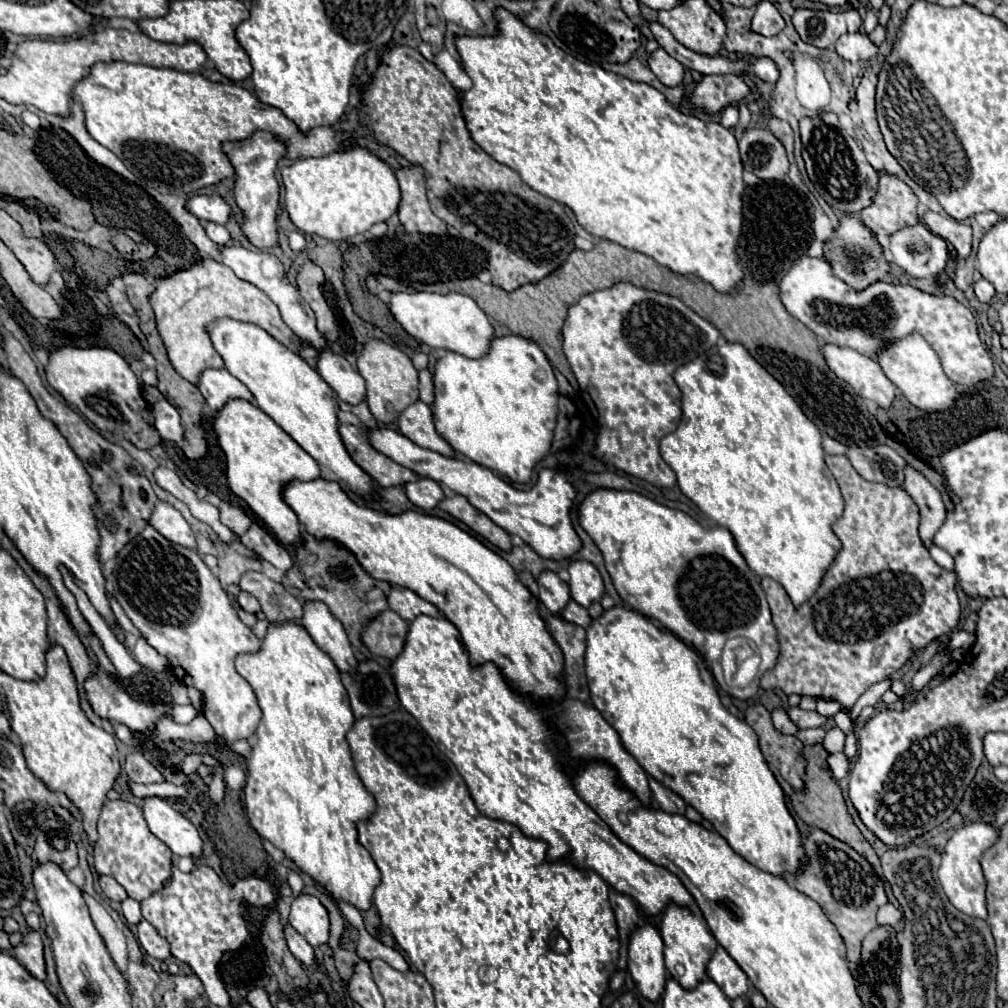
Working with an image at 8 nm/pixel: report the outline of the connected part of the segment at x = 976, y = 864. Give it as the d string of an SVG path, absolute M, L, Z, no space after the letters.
M971 822L959 828L943 848L943 860L939 866L939 882L949 898L949 902L963 914L973 918L987 918L985 906L985 876L981 870L981 856L997 842L999 830L987 822Z

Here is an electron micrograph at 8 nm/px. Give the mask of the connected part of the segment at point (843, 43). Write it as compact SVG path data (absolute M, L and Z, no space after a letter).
M845 34L837 40L835 52L849 62L859 62L859 60L869 60L871 56L877 54L877 46L865 36L865 34Z

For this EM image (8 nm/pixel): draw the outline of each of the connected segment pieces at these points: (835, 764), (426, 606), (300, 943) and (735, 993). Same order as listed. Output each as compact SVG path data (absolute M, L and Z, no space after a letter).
M831 754L827 762L829 762L829 768L831 768L831 772L833 772L835 780L845 778L845 776L847 776L847 772L849 772L849 768L851 768L851 762L847 760L847 756L845 756L845 754Z
M397 586L389 594L389 606L393 612L397 612L401 618L405 618L409 622L413 622L419 614L427 614L427 616L441 614L431 602L423 600L421 596L417 596L409 588L397 588Z
M291 926L285 928L285 940L287 940L287 946L291 950L291 954L305 966L311 966L315 962L315 952L313 948L305 942L303 936L299 936Z
M721 946L717 948L717 952L711 958L711 962L707 966L707 974L711 980L717 982L717 986L723 990L723 994L729 1000L739 998L749 990L747 974L737 966L737 962Z

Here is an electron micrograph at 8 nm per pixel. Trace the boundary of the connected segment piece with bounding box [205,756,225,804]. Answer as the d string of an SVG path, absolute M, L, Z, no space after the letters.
M205 756L205 764L211 764L215 770L213 770L213 774L215 774L215 780L211 782L211 786L209 786L209 796L211 796L211 800L215 802L215 804L219 804L223 798L225 798L225 782L223 782L223 768L221 768L221 764L213 758L213 756Z

